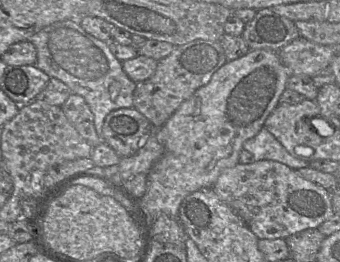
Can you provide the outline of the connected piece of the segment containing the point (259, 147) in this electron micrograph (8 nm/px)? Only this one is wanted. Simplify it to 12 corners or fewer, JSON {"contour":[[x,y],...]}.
{"contour":[[265,127],[245,141],[256,161],[295,171],[309,162],[292,156]]}

